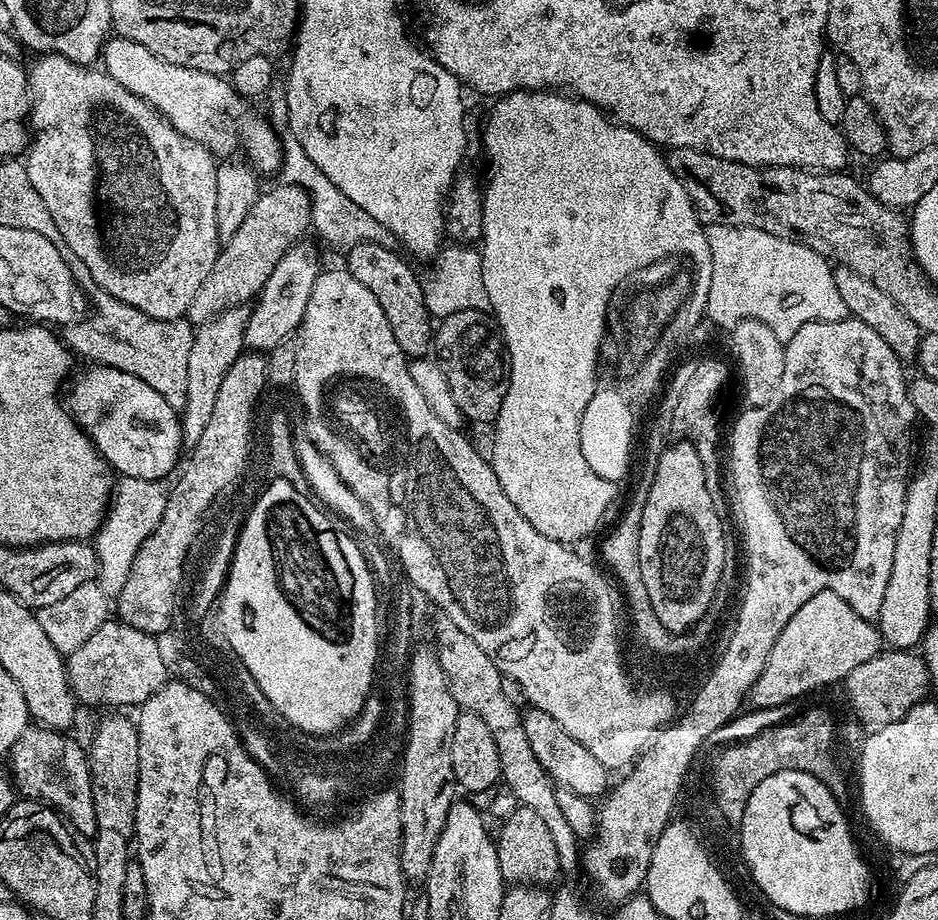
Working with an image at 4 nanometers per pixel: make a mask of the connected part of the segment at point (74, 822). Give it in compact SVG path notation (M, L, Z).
M30 726L14 742L6 757L10 779L19 795L37 796L47 807L55 810L81 837L96 835L94 790L85 745L71 740L63 731L43 726Z

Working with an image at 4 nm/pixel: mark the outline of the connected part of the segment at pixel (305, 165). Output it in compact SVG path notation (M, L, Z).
M277 96L271 102L268 121L272 128L281 135L283 158L280 160L279 181L306 189L312 199L312 228L314 232L316 230L330 247L340 250L342 254L363 243L380 245L391 252L400 252L403 249L403 244L396 234L391 233L386 229L386 226L375 221L362 207L355 205L350 198L342 193L342 190L339 190L338 186L334 186L334 182L326 178L326 174L322 173L322 170L318 170L318 166L311 161L310 154L307 154L292 132L288 131L289 106L283 98Z

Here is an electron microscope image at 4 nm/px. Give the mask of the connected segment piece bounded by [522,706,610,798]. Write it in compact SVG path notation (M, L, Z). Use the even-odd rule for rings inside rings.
M528 706L523 709L522 715L526 726L526 738L530 738L530 750L534 750L534 758L542 762L553 785L589 798L603 797L609 791L609 769L604 768L602 762L598 762L598 758L594 758L594 754L590 754L590 750L582 746L582 742L574 742L574 738L570 738L570 734L566 734L566 730L562 730L562 726L558 726L558 722L554 722L554 718L546 714L546 710Z

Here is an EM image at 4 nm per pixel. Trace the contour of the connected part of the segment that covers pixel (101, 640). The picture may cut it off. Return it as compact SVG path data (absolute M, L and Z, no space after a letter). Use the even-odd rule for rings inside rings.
M109 618L105 624L102 625L98 630L94 630L94 634L90 634L89 640L83 643L82 646L78 646L78 650L74 650L73 652L67 653L66 656L66 667L68 670L68 684L72 688L72 694L76 697L77 701L81 705L84 704L112 704L108 706L120 706L116 704L133 704L133 706L139 706L147 702L150 697L156 691L158 691L163 684L169 683L170 680L170 667L167 662L165 653L160 653L160 644L161 641L157 639L153 633L143 632L142 630L134 630L134 626L130 626L129 624L124 623L123 620L119 618Z

